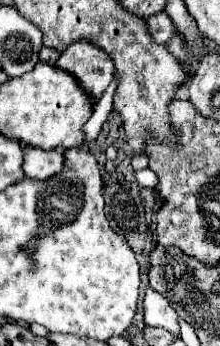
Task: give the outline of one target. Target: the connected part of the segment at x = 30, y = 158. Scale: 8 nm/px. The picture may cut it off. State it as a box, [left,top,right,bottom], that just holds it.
[23,148,65,178]

